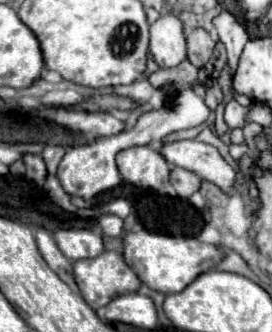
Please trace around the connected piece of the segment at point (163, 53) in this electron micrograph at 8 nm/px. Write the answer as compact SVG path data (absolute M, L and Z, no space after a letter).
M160 16L150 26L150 54L160 68L176 68L186 58L186 38L178 18Z

